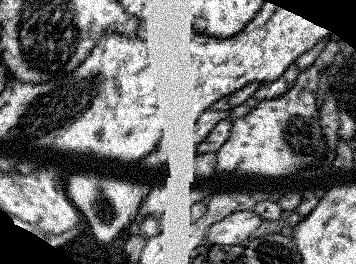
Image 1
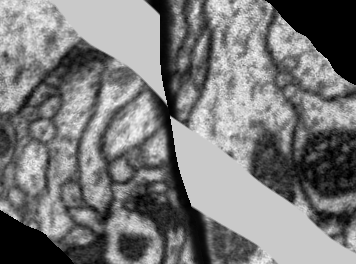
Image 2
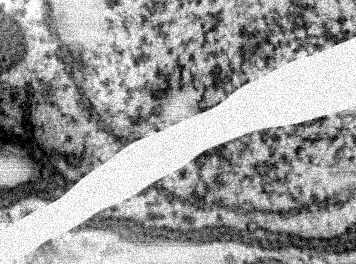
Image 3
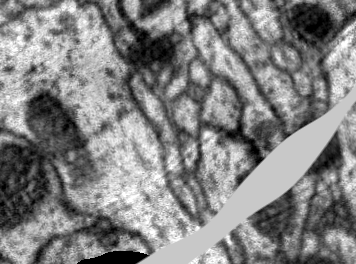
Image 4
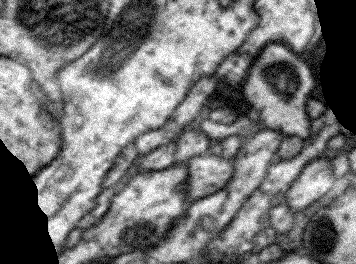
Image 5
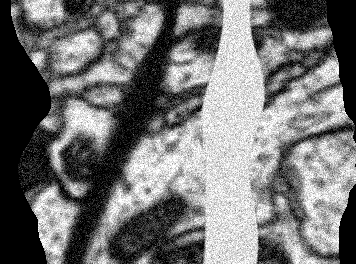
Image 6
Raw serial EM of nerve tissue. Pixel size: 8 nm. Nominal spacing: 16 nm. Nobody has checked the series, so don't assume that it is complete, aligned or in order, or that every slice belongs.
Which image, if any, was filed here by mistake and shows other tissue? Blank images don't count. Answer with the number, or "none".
3

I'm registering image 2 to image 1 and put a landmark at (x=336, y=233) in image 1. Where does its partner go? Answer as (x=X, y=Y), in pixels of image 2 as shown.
(x=1, y=72)

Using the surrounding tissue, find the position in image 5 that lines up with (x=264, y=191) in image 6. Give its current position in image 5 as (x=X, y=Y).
(x=70, y=97)

